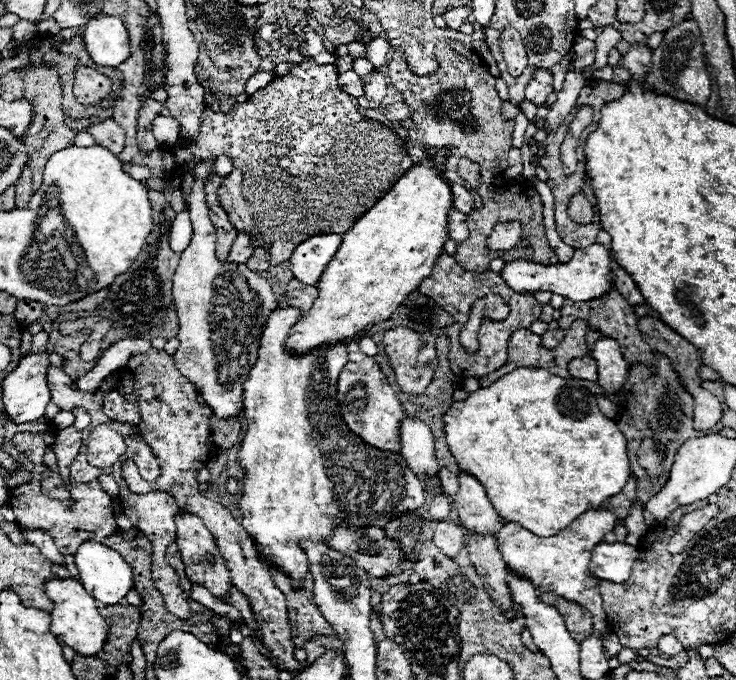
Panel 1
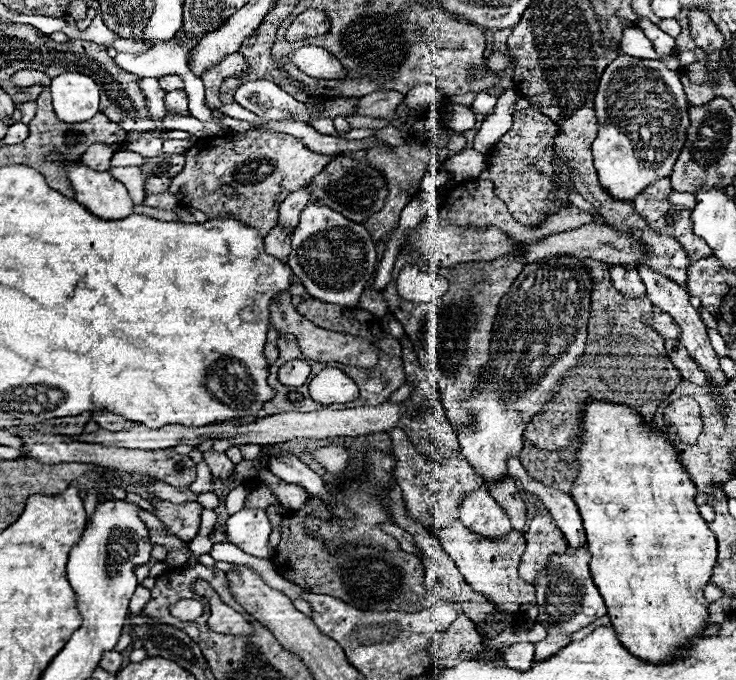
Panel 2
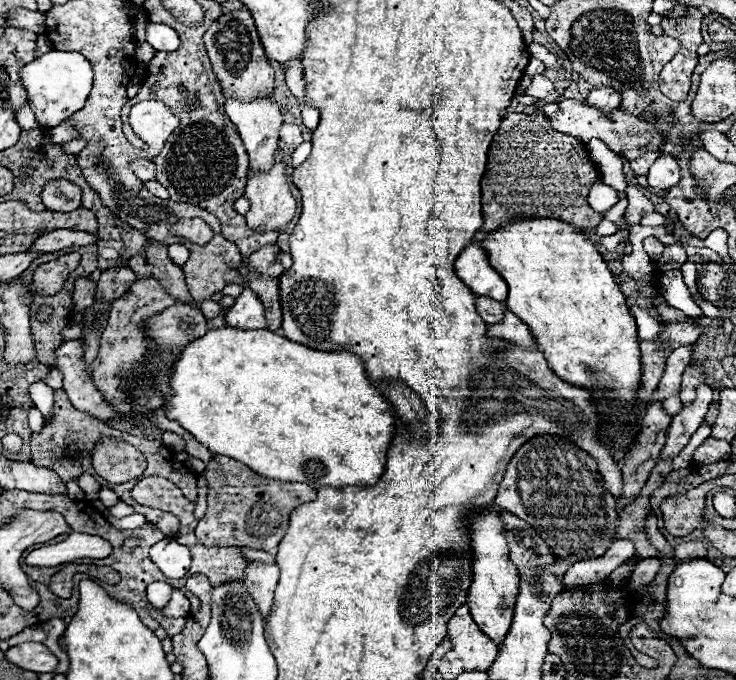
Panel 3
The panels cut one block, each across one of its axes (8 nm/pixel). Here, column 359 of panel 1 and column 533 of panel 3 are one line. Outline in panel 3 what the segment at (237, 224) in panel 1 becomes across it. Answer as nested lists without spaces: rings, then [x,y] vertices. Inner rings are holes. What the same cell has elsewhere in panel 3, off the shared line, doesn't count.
[[[508,114],[498,132],[492,138],[486,172],[482,176],[482,214],[484,224],[476,232],[476,240],[482,242],[490,232],[510,224],[512,220],[526,220],[526,218],[552,218],[572,224],[580,230],[596,228],[602,220],[598,212],[594,212],[588,204],[588,190],[600,178],[598,168],[588,156],[588,148],[584,142],[560,134],[550,126],[550,120],[544,114]]]

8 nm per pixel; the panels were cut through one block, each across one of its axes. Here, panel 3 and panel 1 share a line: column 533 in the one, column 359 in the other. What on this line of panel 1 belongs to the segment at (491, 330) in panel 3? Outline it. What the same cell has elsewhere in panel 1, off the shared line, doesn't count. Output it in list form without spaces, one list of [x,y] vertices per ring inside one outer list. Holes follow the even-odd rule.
[[[362,334],[362,336],[358,338],[358,346],[360,346],[360,350],[362,350],[364,354],[368,354],[368,356],[376,356],[376,354],[378,354],[378,346],[372,342],[370,334]]]

